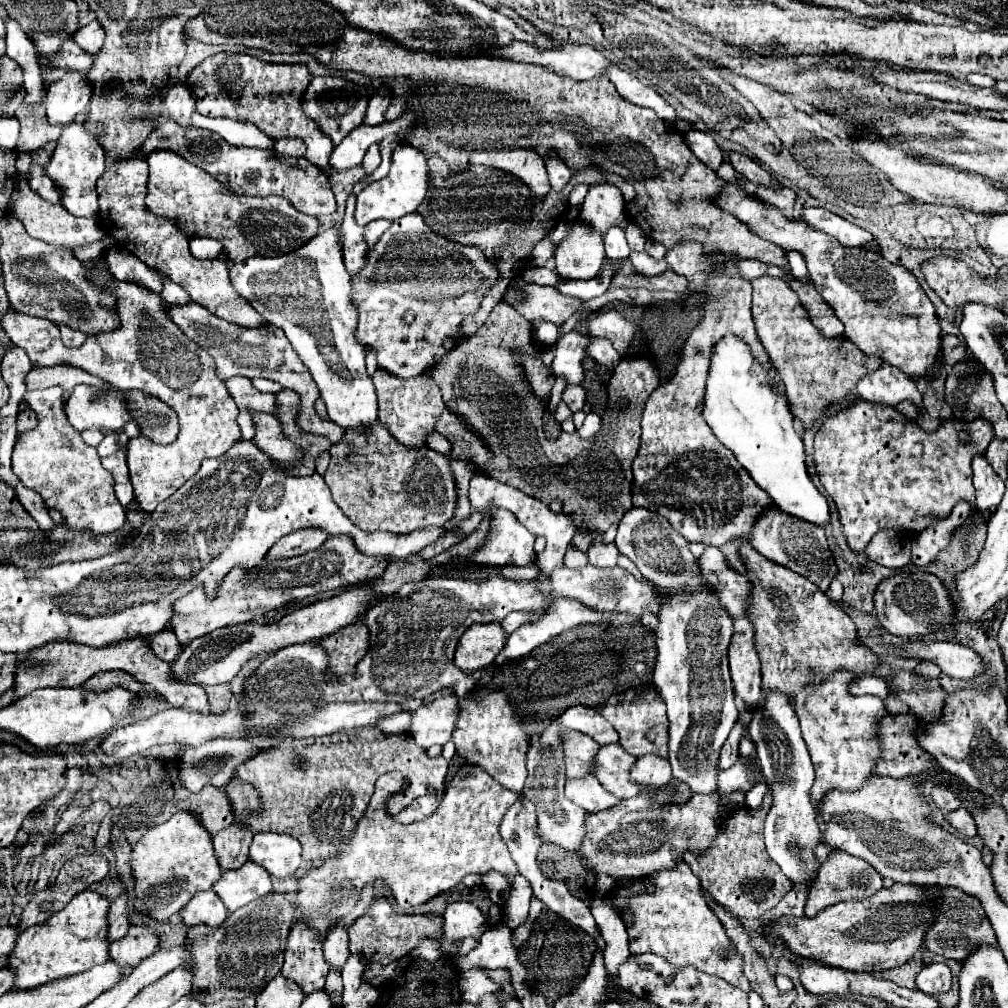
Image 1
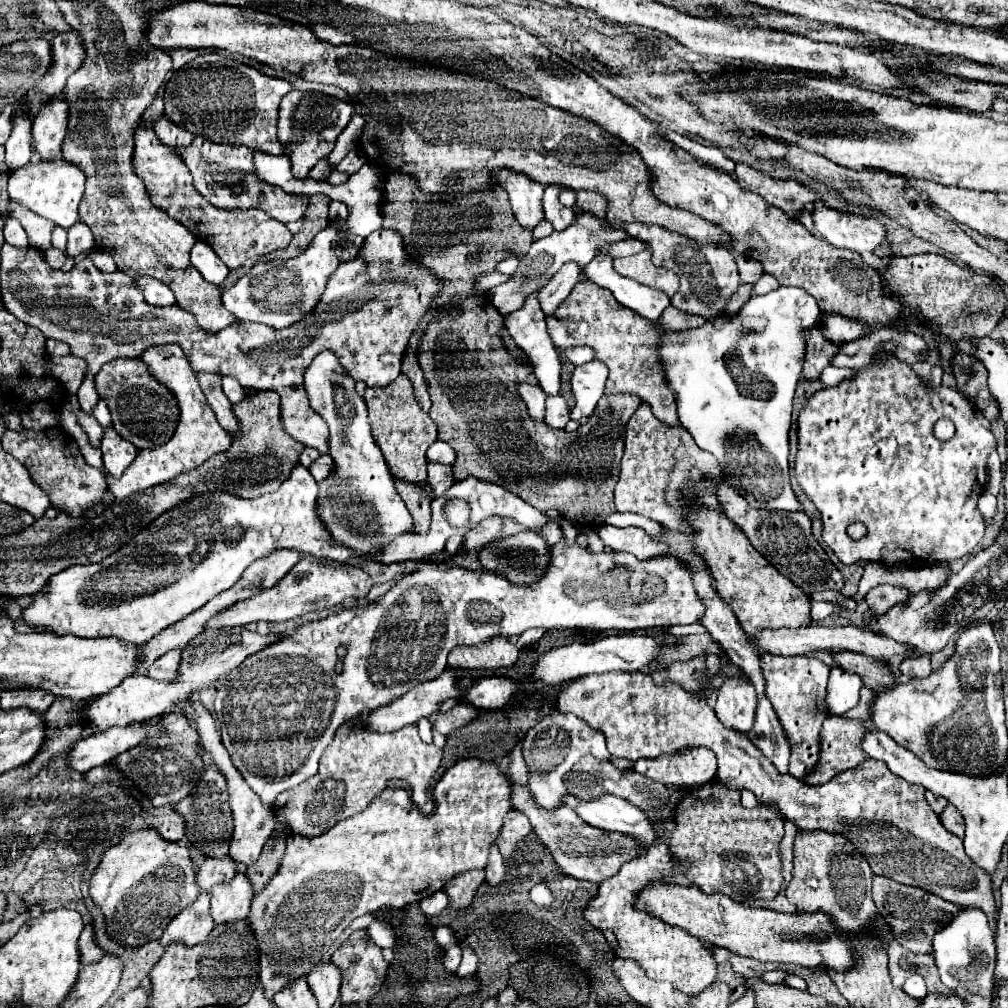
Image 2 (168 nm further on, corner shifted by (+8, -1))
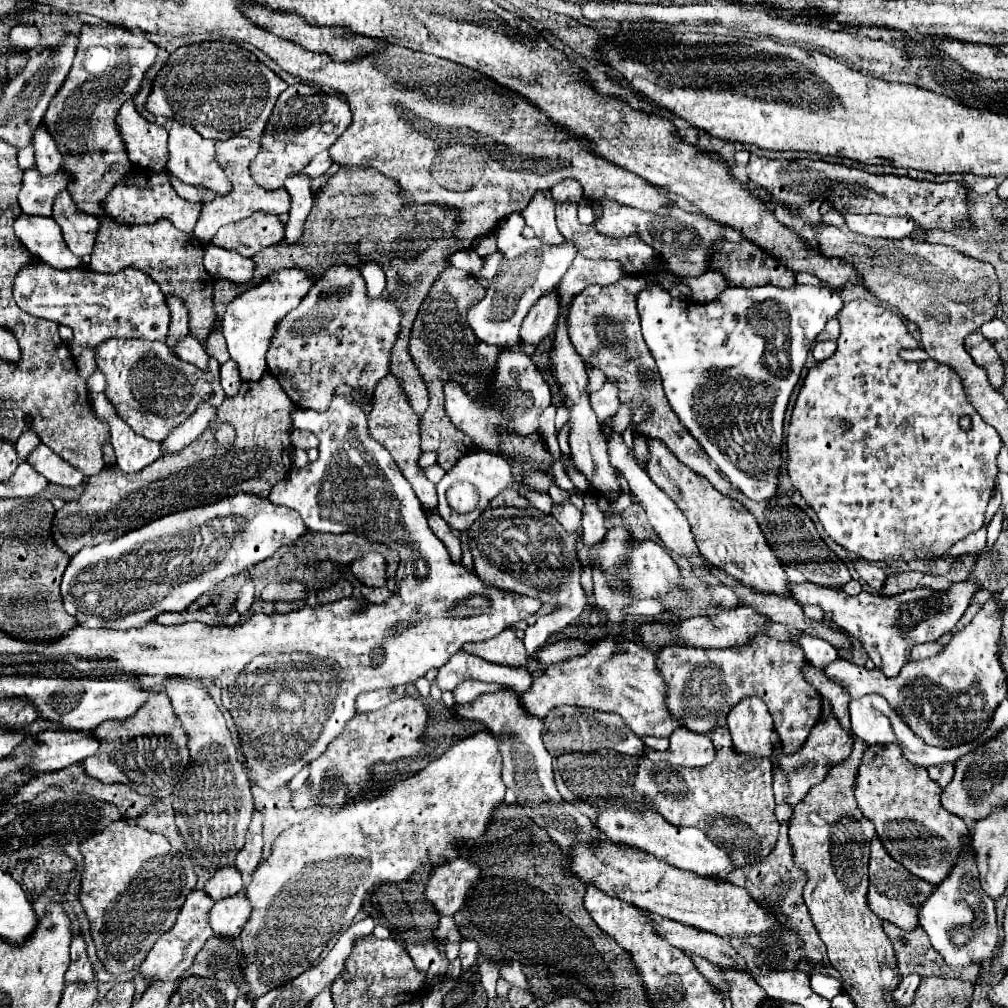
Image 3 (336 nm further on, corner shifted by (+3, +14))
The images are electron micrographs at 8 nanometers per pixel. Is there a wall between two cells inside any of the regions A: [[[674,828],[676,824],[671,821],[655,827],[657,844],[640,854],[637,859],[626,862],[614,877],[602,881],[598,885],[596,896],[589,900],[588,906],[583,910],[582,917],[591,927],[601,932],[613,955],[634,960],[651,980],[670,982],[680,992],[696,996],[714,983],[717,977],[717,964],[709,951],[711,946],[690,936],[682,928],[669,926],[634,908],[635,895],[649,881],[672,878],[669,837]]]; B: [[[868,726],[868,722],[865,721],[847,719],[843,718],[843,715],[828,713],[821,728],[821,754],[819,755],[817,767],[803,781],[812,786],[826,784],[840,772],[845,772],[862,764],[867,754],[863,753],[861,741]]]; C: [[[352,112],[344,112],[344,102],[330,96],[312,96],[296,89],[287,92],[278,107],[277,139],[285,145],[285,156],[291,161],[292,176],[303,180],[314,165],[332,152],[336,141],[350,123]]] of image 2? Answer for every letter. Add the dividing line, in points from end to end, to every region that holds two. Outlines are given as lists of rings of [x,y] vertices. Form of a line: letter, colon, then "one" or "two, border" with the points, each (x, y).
A: one
B: one
C: one

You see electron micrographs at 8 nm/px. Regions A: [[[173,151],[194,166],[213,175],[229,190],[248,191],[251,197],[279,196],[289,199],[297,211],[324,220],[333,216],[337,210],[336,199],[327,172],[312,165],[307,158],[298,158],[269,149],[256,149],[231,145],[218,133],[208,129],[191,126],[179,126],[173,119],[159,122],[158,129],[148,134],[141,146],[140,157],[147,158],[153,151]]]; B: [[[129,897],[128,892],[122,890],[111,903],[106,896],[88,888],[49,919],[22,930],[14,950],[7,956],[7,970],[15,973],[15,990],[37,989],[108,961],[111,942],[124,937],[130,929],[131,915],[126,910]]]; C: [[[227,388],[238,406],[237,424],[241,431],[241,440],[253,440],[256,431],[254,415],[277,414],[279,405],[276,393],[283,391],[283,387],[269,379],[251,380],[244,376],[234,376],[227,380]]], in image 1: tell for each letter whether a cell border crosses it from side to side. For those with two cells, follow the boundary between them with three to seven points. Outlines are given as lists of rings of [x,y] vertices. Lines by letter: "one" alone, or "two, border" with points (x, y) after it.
A: one
B: two, border (111, 903), (107, 909), (107, 936), (110, 942)
C: two, border (252, 380), (251, 382), (261, 392), (272, 391), (275, 393)

